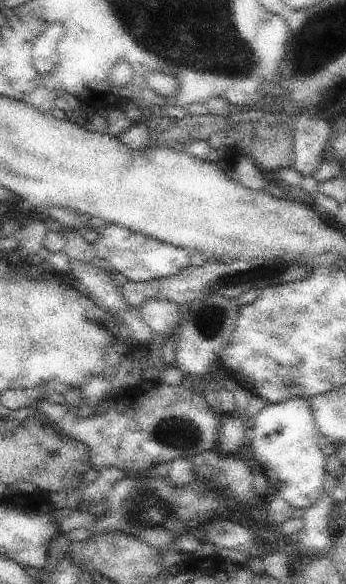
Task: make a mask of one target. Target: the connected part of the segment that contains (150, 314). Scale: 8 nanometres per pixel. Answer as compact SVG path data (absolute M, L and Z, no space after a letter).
M150 298L138 306L138 314L144 324L152 330L158 342L174 334L174 330L180 326L178 306L174 306L170 300Z

